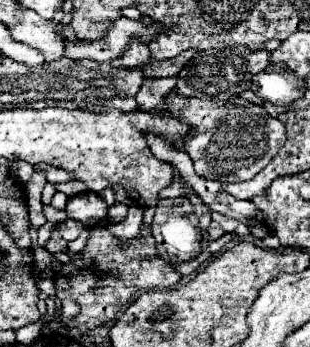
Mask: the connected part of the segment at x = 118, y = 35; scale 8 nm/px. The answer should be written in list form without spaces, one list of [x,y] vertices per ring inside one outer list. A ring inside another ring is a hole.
[[[120,17],[110,25],[108,33],[100,41],[82,41],[82,43],[66,41],[64,55],[70,59],[92,59],[98,63],[110,63],[110,61],[118,59],[120,55],[124,55],[124,51],[128,49],[132,39],[148,45],[150,41],[154,41],[158,37],[160,31],[166,31],[166,29],[168,27],[162,23],[144,25],[142,21]]]

